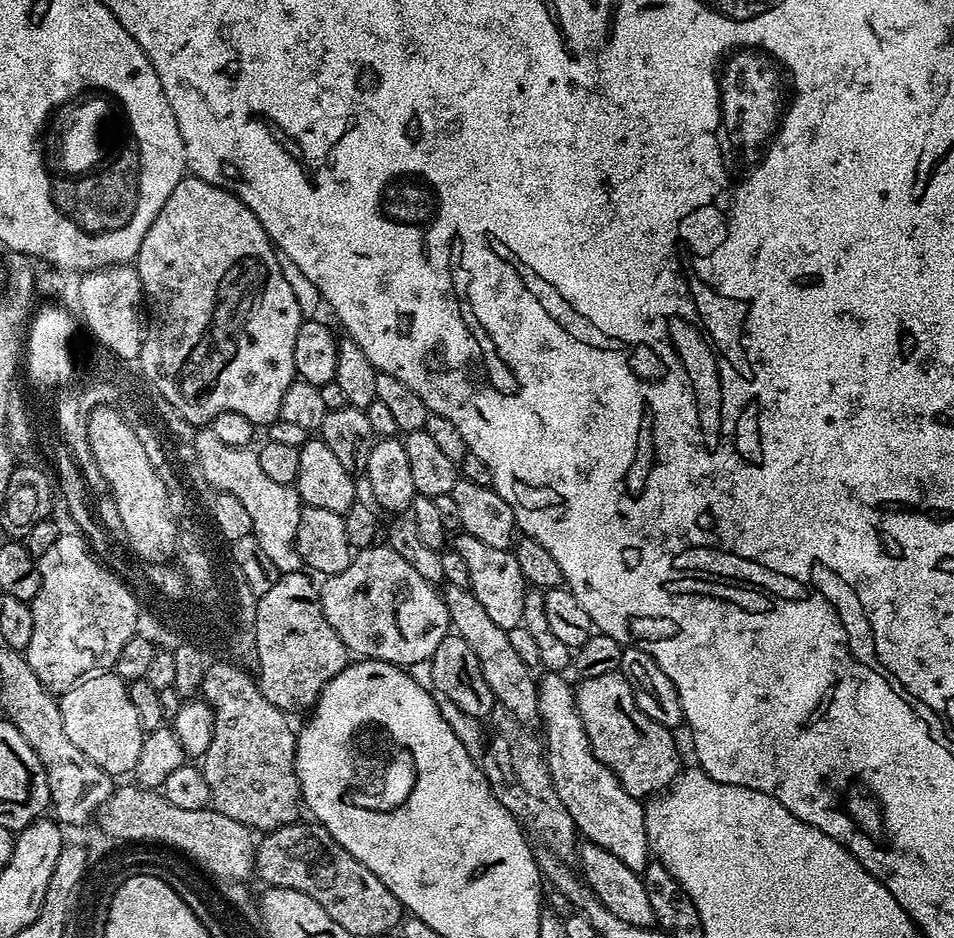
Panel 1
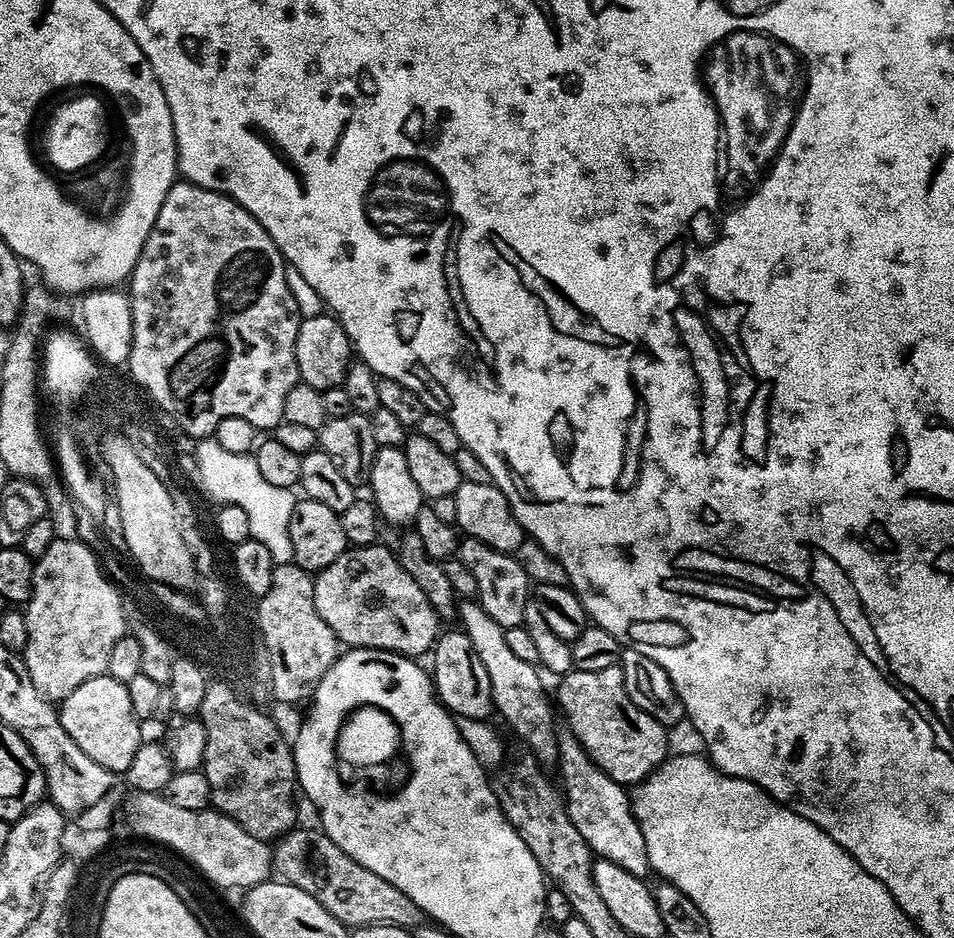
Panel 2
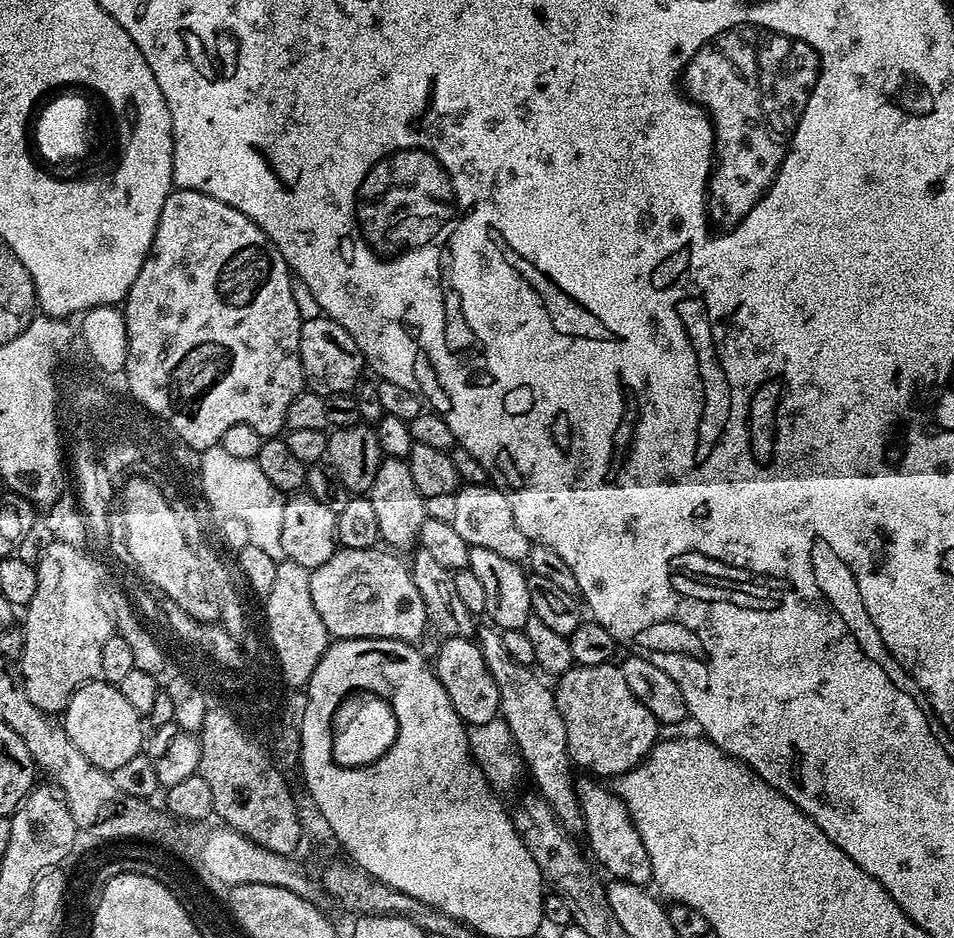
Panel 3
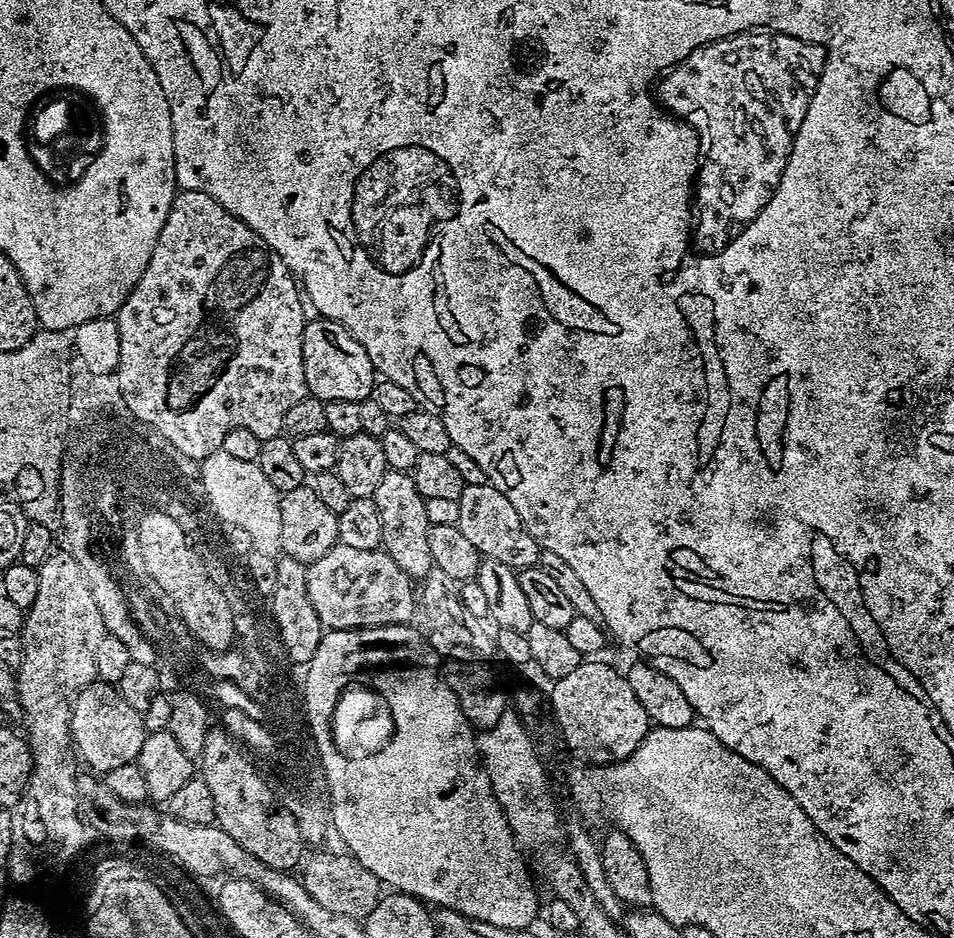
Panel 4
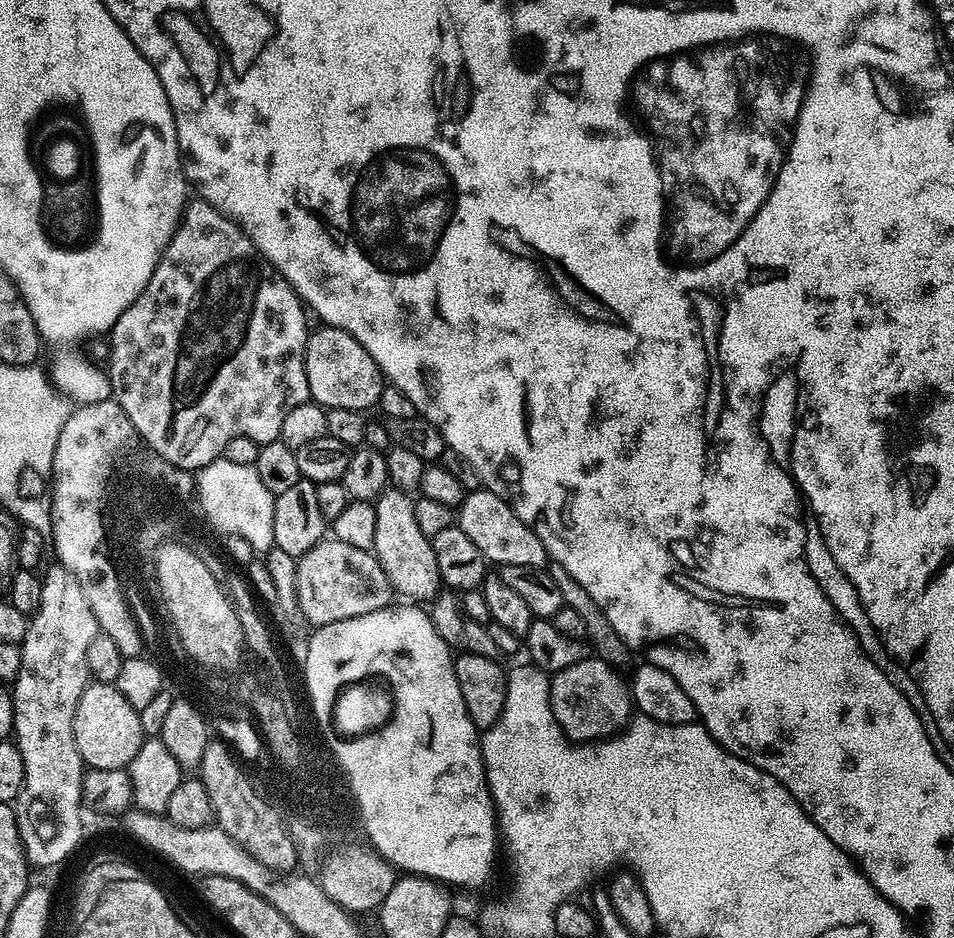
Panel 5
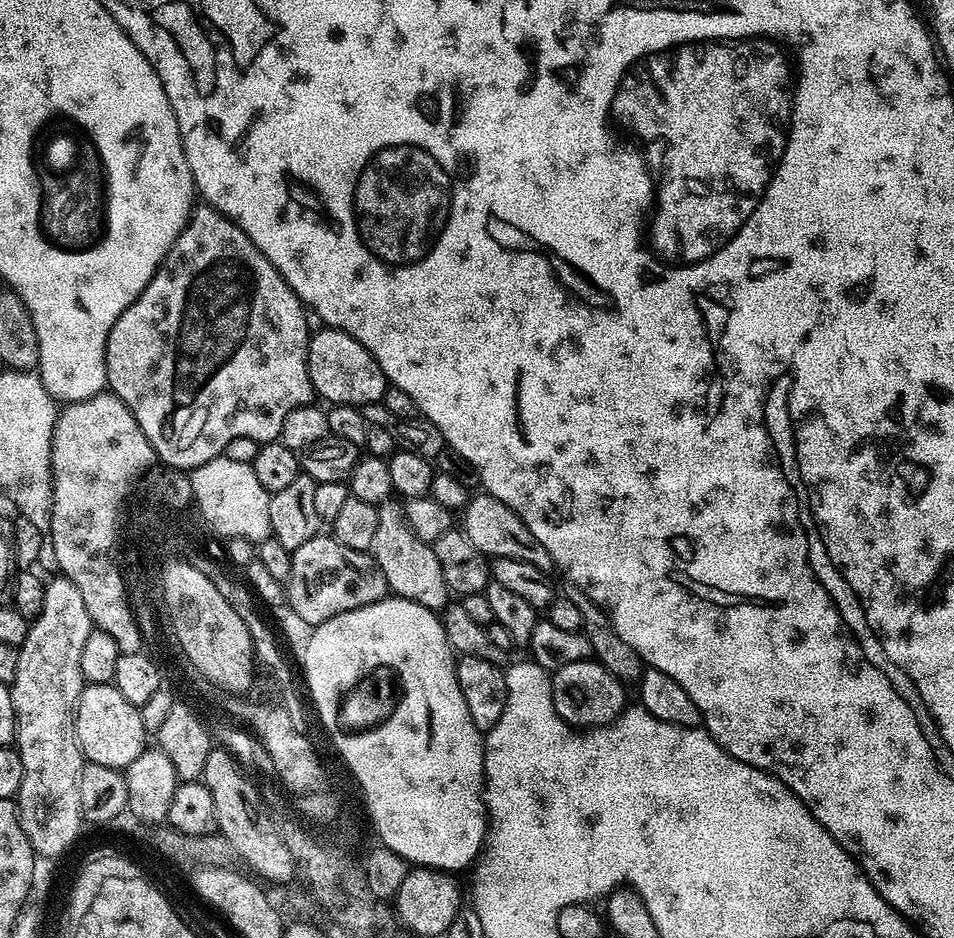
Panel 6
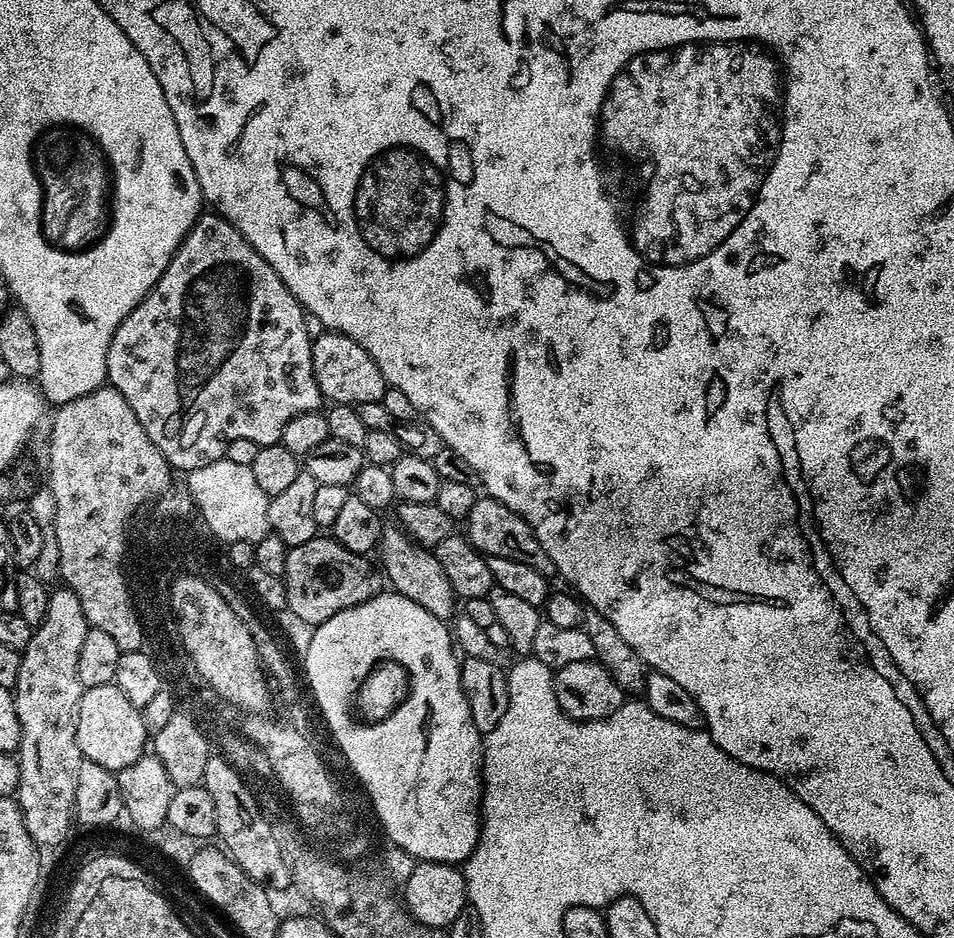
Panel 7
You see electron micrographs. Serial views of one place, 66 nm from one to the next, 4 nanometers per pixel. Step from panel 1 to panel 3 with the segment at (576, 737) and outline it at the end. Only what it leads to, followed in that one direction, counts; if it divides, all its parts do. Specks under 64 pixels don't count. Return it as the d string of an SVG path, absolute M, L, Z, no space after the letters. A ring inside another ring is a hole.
M592 778L584 779L588 780L579 781L578 791L585 818L583 835L588 836L587 847L590 849L591 859L597 865L600 863L609 872L609 877L641 886L651 885L653 879L650 854L646 854L646 846L630 818L628 807L615 791L607 792L600 785L603 783ZM590 847L592 847L592 852Z

